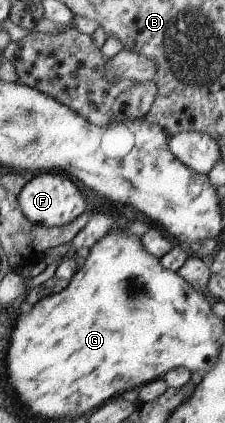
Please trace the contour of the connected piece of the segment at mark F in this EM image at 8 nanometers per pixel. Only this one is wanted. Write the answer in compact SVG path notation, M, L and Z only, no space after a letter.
M58 172L34 173L18 192L17 202L22 215L33 224L44 227L60 227L76 219L84 211L86 203L74 183Z

